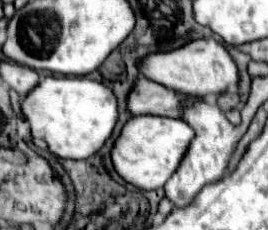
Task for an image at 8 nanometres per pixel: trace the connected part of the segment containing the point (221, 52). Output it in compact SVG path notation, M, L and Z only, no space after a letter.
M197 39L187 45L183 45L181 51L167 51L167 53L153 53L145 57L139 65L139 71L155 81L161 83L173 91L185 93L185 95L195 95L195 97L219 97L221 93L229 91L229 87L237 89L239 87L239 69L233 57L227 53L227 49L217 43L215 39Z

